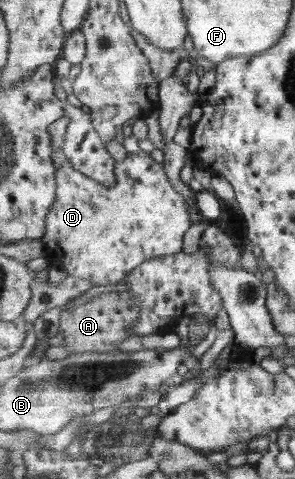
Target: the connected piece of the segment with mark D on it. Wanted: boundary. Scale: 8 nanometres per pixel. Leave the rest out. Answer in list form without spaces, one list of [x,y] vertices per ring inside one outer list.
[[[63,116],[50,125],[55,147],[55,166],[58,167],[58,195],[47,217],[47,233],[42,240],[57,266],[65,269],[70,277],[87,279],[93,286],[115,286],[125,281],[127,275],[142,263],[183,252],[184,239],[191,227],[190,203],[171,185],[162,163],[157,163],[151,153],[140,150],[118,162],[115,186],[93,181],[86,173],[75,169],[63,153],[70,120]]]

